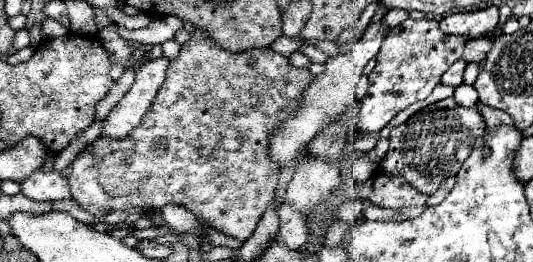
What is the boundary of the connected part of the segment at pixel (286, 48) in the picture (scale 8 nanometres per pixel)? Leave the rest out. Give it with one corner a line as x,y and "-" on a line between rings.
282,35
282,37
278,37
278,39
272,43
272,49
274,49
276,53
288,57
288,55
292,55
294,51
298,51
300,43
302,43
300,37
286,37
286,35

